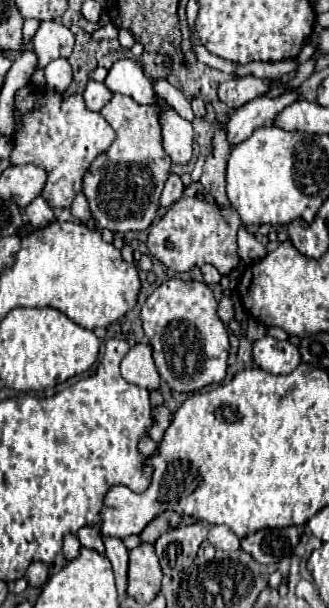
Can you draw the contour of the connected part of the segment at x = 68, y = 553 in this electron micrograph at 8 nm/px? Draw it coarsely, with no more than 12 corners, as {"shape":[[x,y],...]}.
{"shape":[[67,535],[63,553],[68,561],[78,557],[81,544],[76,535]]}

